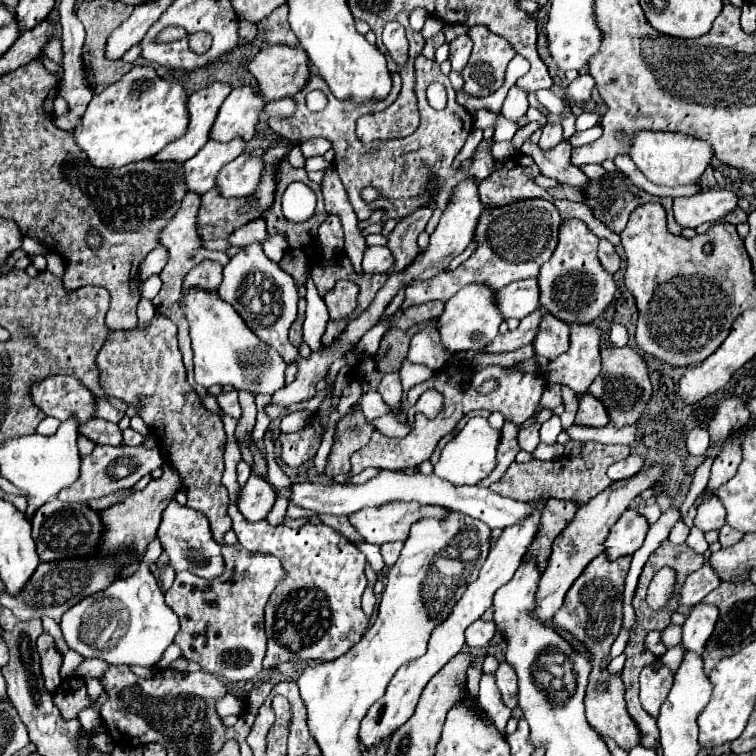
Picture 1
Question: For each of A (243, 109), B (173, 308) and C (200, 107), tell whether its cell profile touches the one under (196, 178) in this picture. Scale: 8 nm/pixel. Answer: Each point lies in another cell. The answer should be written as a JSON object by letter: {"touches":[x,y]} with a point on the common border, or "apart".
{"A":{"touches":[228,141]},"B":{"touches":[194,193]},"C":{"touches":[197,152]}}

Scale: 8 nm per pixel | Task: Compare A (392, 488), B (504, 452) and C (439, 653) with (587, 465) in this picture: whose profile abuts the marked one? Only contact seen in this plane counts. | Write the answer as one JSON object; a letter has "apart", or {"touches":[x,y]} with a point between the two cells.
{"A":{"touches":[508,497]},"B":{"touches":[503,474]},"C":{"touches":[538,499]}}

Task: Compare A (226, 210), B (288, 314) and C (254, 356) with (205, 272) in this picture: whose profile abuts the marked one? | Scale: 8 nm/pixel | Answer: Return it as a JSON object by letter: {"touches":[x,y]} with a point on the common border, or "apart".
{"A":"apart","B":{"touches":[221,280]},"C":{"touches":[200,289]}}

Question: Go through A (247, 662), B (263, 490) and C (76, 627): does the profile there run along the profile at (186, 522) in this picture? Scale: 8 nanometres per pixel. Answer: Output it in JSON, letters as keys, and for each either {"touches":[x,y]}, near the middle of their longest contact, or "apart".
{"A":{"touches":[204,577]},"B":"apart","C":{"touches":[160,543]}}

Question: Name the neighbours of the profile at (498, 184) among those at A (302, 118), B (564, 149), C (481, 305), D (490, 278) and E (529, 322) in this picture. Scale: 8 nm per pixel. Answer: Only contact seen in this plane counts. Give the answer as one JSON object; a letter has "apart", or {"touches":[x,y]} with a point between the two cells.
{"A":{"touches":[487,176]},"B":{"touches":[531,159]},"C":"apart","D":{"touches":[520,200]},"E":"apart"}

